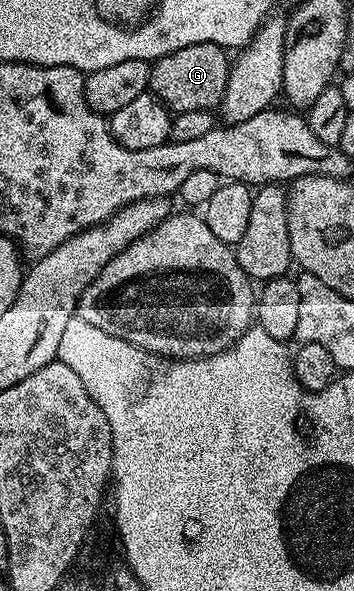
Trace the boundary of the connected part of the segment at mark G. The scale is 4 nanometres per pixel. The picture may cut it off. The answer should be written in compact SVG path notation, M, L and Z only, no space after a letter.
M202 42L161 56L151 65L148 87L173 114L186 110L216 110L226 94L229 67L230 56L225 49Z

